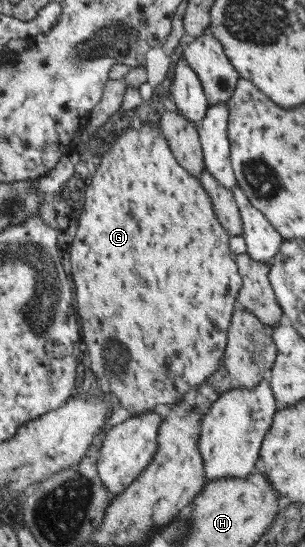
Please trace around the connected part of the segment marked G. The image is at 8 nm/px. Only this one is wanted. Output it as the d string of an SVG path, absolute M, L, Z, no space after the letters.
M143 122L141 124L141 128L139 130L134 128L129 128L126 126L124 132L117 135L117 139L113 140L113 144L111 144L111 148L105 155L100 156L101 165L99 165L99 169L97 169L97 173L95 173L95 177L91 179L91 183L87 186L87 195L85 195L85 205L83 206L83 213L80 215L80 219L78 221L78 228L76 231L76 235L74 236L73 245L71 245L71 277L74 285L74 293L75 293L75 301L77 302L77 313L79 313L79 317L81 318L81 325L83 327L83 335L82 341L85 343L88 353L85 355L85 360L87 364L87 369L91 370L97 379L105 378L109 381L109 395L115 396L117 398L117 403L129 411L134 411L133 415L141 415L147 411L152 411L156 405L169 405L169 403L177 404L182 401L183 397L189 389L198 388L199 384L205 382L205 380L209 379L209 377L213 376L213 373L217 371L218 367L223 363L222 358L224 357L224 351L227 345L228 338L228 329L232 320L232 315L235 309L235 300L238 297L239 290L241 289L242 279L241 275L239 275L236 261L234 260L233 253L229 249L229 234L227 234L227 230L223 228L223 225L217 221L217 217L215 217L215 211L213 210L213 202L211 201L211 196L207 193L207 190L203 188L203 184L200 182L200 178L193 177L189 175L189 172L185 170L185 168L179 165L179 162L175 159L173 152L171 152L171 148L169 148L169 144L165 138L161 138L161 133L157 130L157 128L152 127L151 123Z

